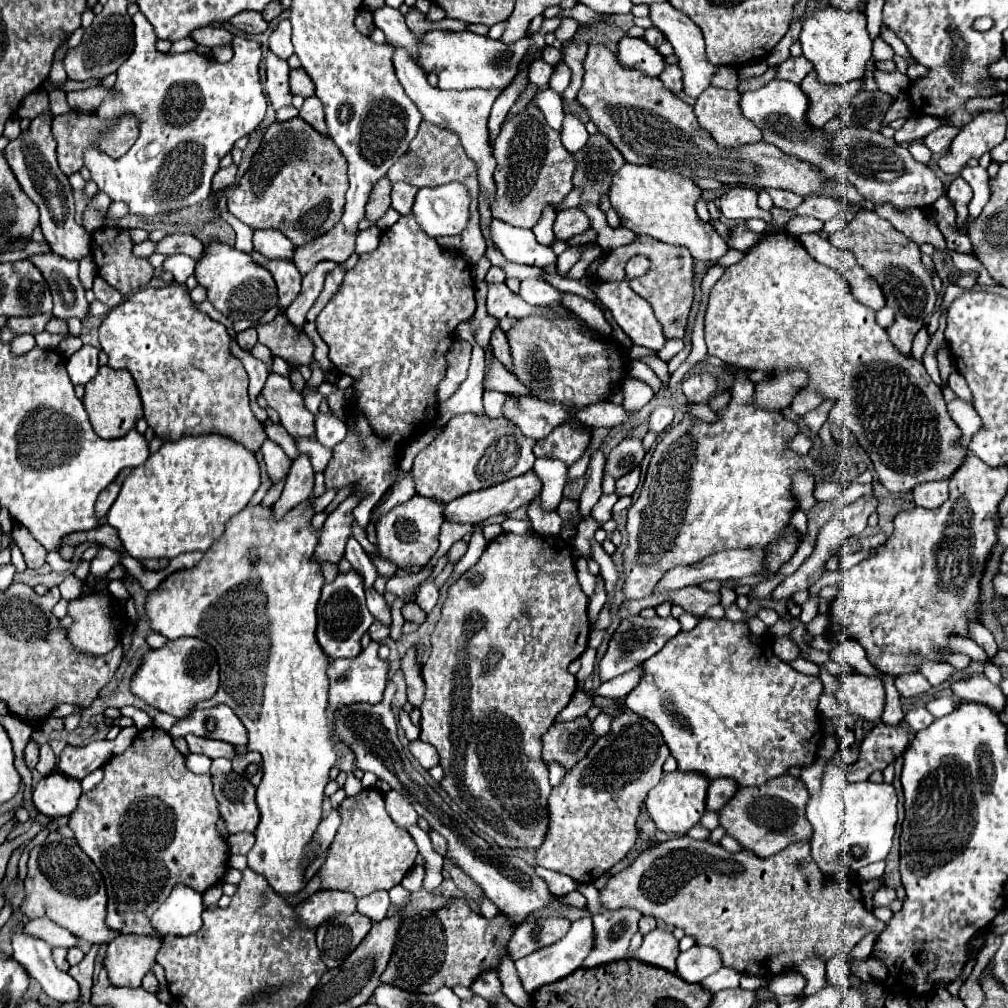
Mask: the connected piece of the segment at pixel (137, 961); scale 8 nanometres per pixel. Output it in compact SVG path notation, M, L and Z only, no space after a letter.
M119 935L107 943L105 969L109 979L117 987L137 989L141 979L151 971L155 955L161 947L159 937L149 935Z

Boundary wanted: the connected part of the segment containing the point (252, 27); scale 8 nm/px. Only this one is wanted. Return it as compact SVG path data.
M241 11L239 15L231 17L229 23L245 33L263 33L269 27L269 23L257 11Z

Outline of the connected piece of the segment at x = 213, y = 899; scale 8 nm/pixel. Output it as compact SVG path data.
M219 883L203 893L203 903L206 905L206 907L209 907L210 905L216 905L222 895L222 884Z

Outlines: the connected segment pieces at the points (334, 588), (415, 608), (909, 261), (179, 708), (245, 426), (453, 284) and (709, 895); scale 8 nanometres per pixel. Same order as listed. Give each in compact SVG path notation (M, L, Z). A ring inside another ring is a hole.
M355 571L339 573L337 579L323 587L321 599L317 603L317 641L321 649L329 657L349 657L353 659L359 655L361 649L361 635L369 629L369 625L375 621L375 617L369 613L365 605L365 591L363 581Z
M416 602L406 603L402 608L402 615L407 621L419 623L419 625L421 625L421 623L425 621L425 617L427 617L427 613L425 613Z
M861 209L861 213L845 229L829 237L829 243L851 251L857 263L879 283L887 307L895 311L895 323L887 327L889 339L901 353L909 355L915 333L921 329L923 321L933 315L937 303L937 293L931 285L931 275L921 263L919 245L869 209Z
M179 637L167 641L165 647L153 649L143 657L143 665L133 677L131 691L173 717L187 717L197 703L211 699L219 689L219 663L215 649L195 637Z
M167 285L161 289L145 287L123 303L113 307L99 327L99 341L109 357L113 369L127 369L141 393L145 419L153 427L155 435L163 439L179 439L181 435L205 435L219 433L243 443L249 451L257 451L267 439L263 425L255 419L249 407L249 375L243 363L229 351L229 333L223 323L213 321L209 315L199 313L187 291L179 285ZM187 417L197 417L197 425L187 423Z
M405 215L381 233L375 251L359 257L357 265L347 271L339 291L317 317L317 331L329 347L329 359L335 367L345 363L339 365L339 371L351 375L359 391L357 409L351 407L357 431L349 431L347 439L333 449L333 459L325 469L325 485L327 489L341 489L349 483L359 483L357 491L365 491L367 497L353 515L363 531L369 525L373 505L395 481L397 449L437 415L437 385L445 377L445 353L453 341L455 327L459 321L469 319L471 311L475 311L471 265L457 251L441 249L433 237L425 235L413 215Z
M685 835L645 851L631 867L609 877L607 885L599 891L599 899L603 909L633 907L643 915L685 929L685 933L693 935L699 945L715 947L721 953L725 967L747 975L773 977L799 965L811 953L819 953L827 961L837 953L851 951L867 933L879 935L885 931L885 923L863 909L857 881L853 881L849 891L847 885L843 889L839 883L821 883L821 877L823 873L811 857L811 839L793 843L777 855L761 859L751 851L727 855L721 845L715 845L709 839L695 841Z

